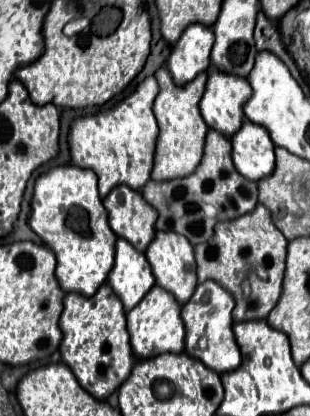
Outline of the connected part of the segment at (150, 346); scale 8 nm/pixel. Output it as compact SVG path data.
M154 285L148 295L136 305L132 311L126 313L128 317L128 333L130 345L134 355L148 359L162 353L182 353L184 351L184 323L180 317L180 303L162 287Z

